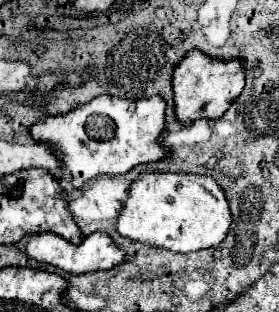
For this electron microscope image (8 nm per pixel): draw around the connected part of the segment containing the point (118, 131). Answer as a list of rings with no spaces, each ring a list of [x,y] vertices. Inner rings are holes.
[[[100,95],[92,103],[80,105],[66,115],[48,117],[32,127],[32,135],[38,141],[48,141],[58,151],[58,159],[72,173],[72,185],[84,187],[86,181],[98,175],[128,173],[136,165],[162,161],[170,155],[162,145],[162,133],[166,127],[166,103],[160,95],[150,99],[130,101]]]

